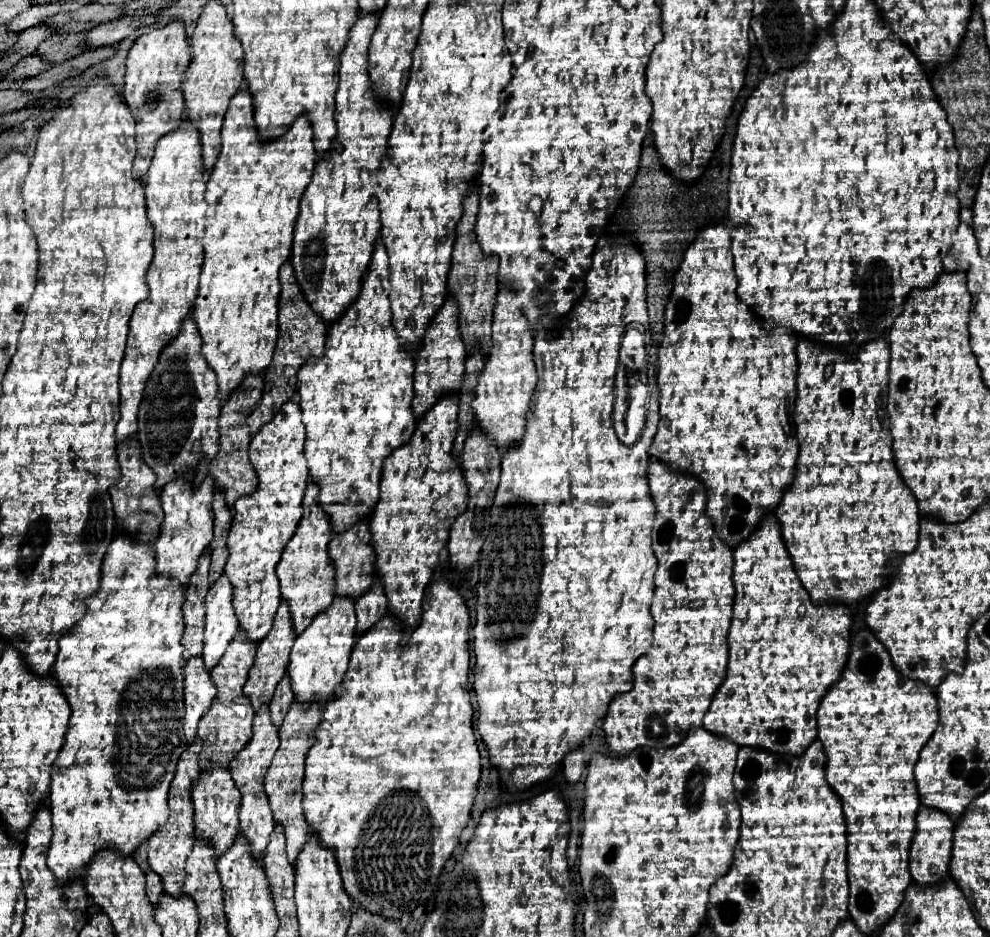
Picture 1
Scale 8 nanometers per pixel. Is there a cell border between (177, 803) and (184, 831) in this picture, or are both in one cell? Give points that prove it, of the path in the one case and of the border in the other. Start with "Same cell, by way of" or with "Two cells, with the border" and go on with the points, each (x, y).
Same cell, by way of (187, 808)

